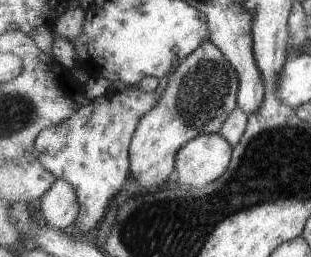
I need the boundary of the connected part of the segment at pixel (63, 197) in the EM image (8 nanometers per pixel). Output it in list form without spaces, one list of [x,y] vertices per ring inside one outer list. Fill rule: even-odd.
[[[57,179],[34,209],[50,227],[72,230],[80,213],[80,202],[72,184],[67,179]]]

